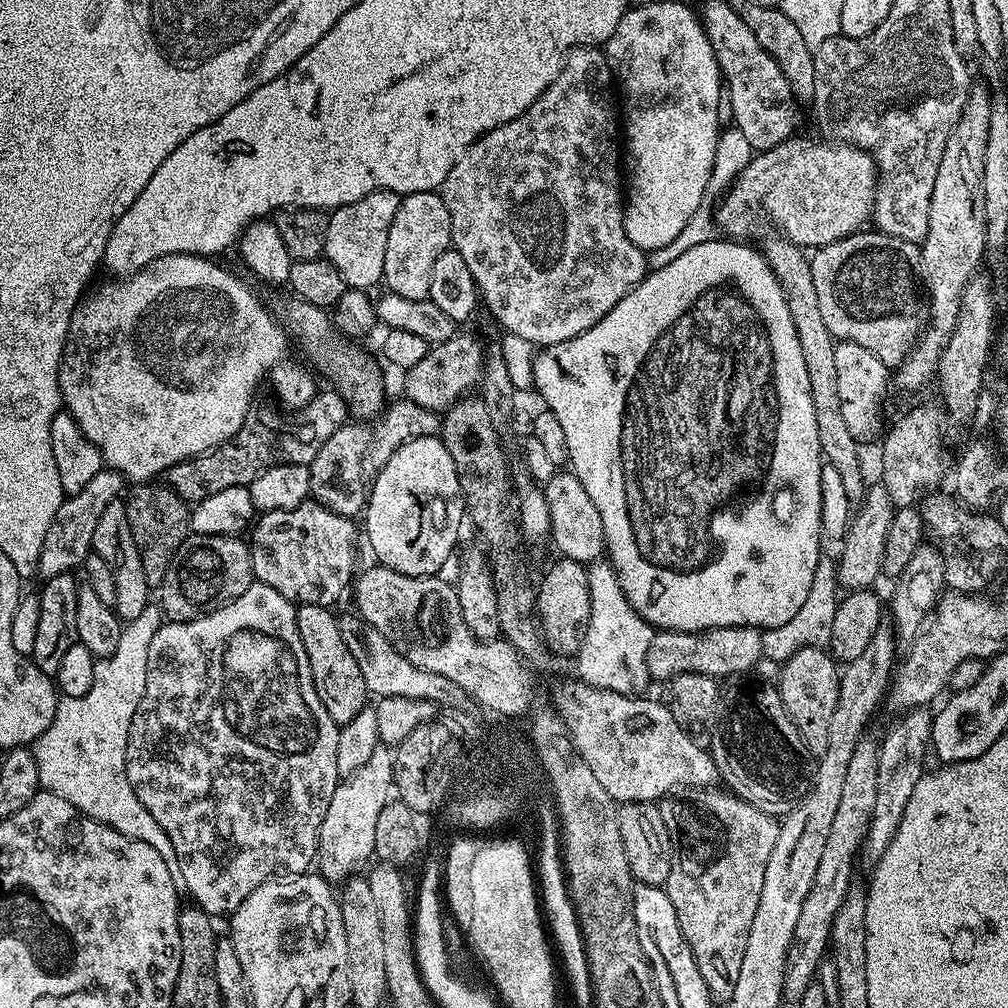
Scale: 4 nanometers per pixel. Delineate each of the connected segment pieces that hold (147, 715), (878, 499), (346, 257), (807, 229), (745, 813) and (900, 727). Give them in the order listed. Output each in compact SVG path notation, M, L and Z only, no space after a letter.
M254 582L241 596L207 612L205 616L183 622L161 623L160 629L154 634L154 642L150 642L146 690L132 719L124 773L138 802L142 802L146 810L150 810L154 822L158 822L158 826L162 826L162 830L170 838L182 866L184 888L196 899L193 900L195 907L213 918L224 915L227 917L235 912L267 880L281 874L298 876L313 867L318 830L322 826L322 818L326 818L326 806L330 806L330 798L334 798L336 785L342 779L338 774L338 734L341 725L336 724L330 714L326 714L326 706L322 706L322 698L318 698L318 690L310 674L310 658L306 658L306 646L302 646L302 638L298 634L296 609L297 605L282 598L278 590Z
M882 482L869 483L864 503L859 505L856 517L844 536L844 545L840 548L836 560L836 583L844 590L868 590L876 579L881 579L882 550L886 550L886 534L890 530L890 522L896 513L896 505L892 503L890 494L886 494L886 486Z
M371 192L366 198L358 198L358 202L331 209L323 259L330 261L334 270L342 274L349 289L372 290L375 284L383 281L386 238L390 234L390 222L394 222L394 214L398 214L400 201L401 197L394 192Z
M793 138L784 140L777 148L769 148L761 151L759 154L753 155L752 160L738 174L732 187L724 193L722 199L715 205L714 217L715 227L719 229L725 237L728 238L748 238L752 231L756 228L756 215L765 216L770 223L773 224L775 231L779 235L785 236L791 244L805 250L815 250L817 248L825 248L828 244L832 244L835 240L841 240L847 236L853 236L855 232L861 231L872 219L872 207L876 201L876 181L878 179L878 169L876 161L872 159L872 153L864 151L862 148L856 147L854 144L841 144L839 142L820 142L824 144L815 144L812 140L800 140L801 138Z
M689 787L687 790L677 791L675 794L669 794L664 797L663 800L659 801L658 807L660 813L662 814L662 822L666 822L666 826L668 827L669 834L672 835L674 841L675 855L672 858L672 869L670 870L670 878L668 879L666 885L666 891L668 893L668 897L670 898L670 902L674 902L674 914L678 918L678 926L680 927L680 933L686 938L686 942L690 946L690 950L694 954L694 958L698 962L698 970L702 974L702 978L706 982L706 986L710 990L710 994L712 995L713 1001L717 1005L722 1005L732 998L734 994L734 986L735 983L738 982L738 974L742 965L742 956L746 951L746 938L750 938L750 926L754 923L754 910L758 910L758 898L762 898L762 878L766 878L766 862L770 862L770 854L774 850L774 842L778 842L778 830L780 829L780 820L775 816L771 816L770 814L766 814L762 810L758 810L754 805L748 803L747 800L740 799L739 796L733 794L731 791L723 790L724 792L712 792L716 790L709 790L707 787L702 788L693 788Z
M927 707L922 708L910 708L907 712L897 715L896 721L888 728L888 733L885 734L884 740L879 741L880 753L878 754L878 794L874 798L874 810L872 811L872 817L868 823L868 833L864 836L862 843L862 860L868 863L868 866L874 866L882 858L882 854L886 854L886 846L890 846L890 842L894 838L894 834L898 830L898 822L902 820L902 813L906 810L906 802L910 802L910 794L914 794L914 786L918 786L918 782L924 777L926 771L926 765L924 765L924 748L926 752L926 745L931 741L932 738L932 717L933 713L929 711Z

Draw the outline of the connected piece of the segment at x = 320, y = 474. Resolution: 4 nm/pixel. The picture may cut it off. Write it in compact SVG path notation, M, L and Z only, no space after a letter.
M399 399L393 404L391 401L375 423L346 422L338 430L334 430L334 434L330 434L330 438L326 438L326 442L322 442L322 450L318 450L318 454L314 456L314 462L308 465L310 496L315 503L326 506L336 514L342 514L349 518L359 517L365 511L370 485L378 469L386 466L386 462L390 462L394 450L398 450L406 442L419 436L435 436L439 433L441 417L437 413L418 406L413 400Z

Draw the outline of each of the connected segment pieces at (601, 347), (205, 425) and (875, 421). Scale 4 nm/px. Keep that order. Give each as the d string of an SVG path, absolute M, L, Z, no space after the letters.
M713 238L710 241L702 242L701 245L694 246L678 258L662 266L661 269L651 270L645 275L644 281L622 302L614 306L598 321L593 328L587 328L582 334L578 334L569 340L563 340L561 344L550 344L539 349L540 352L532 360L532 380L536 383L536 388L540 391L540 396L544 399L543 407L558 418L558 423L562 425L562 430L566 433L566 446L568 447L568 458L571 471L586 486L586 494L594 501L594 506L598 506L598 514L602 514L602 530L604 531L604 546L606 549L607 563L612 565L616 572L616 578L630 606L652 625L656 630L667 630L669 632L708 632L711 628L725 628L726 626L748 625L749 628L765 630L782 626L783 623L790 621L794 614L798 613L802 604L806 602L806 594L810 591L811 582L814 579L814 570L818 564L818 558L822 553L820 547L820 511L824 508L824 496L820 493L820 464L822 465L822 455L818 442L818 427L815 422L814 403L811 398L810 377L806 374L806 361L802 359L802 346L798 346L798 330L794 330L794 318L790 318L790 306L786 306L786 298L782 294L782 286L778 278L770 270L770 266L765 262L763 255L752 248L747 248L747 243L733 242L728 238Z
M161 256L154 263L127 278L116 278L113 284L104 284L97 292L89 291L76 306L68 327L68 340L64 344L64 357L60 359L60 395L63 407L78 422L82 434L98 446L105 465L119 472L128 482L152 482L159 474L167 473L178 462L226 443L239 434L239 428L246 422L248 413L253 411L252 399L260 379L267 377L272 369L285 359L290 336L264 309L264 304L235 276L216 265L217 261L202 256Z
M839 341L834 350L834 367L838 377L838 399L841 402L843 421L853 438L865 442L875 434L880 426L880 407L888 396L890 388L890 369L878 358L878 354L870 354L866 346L858 346L858 342Z

